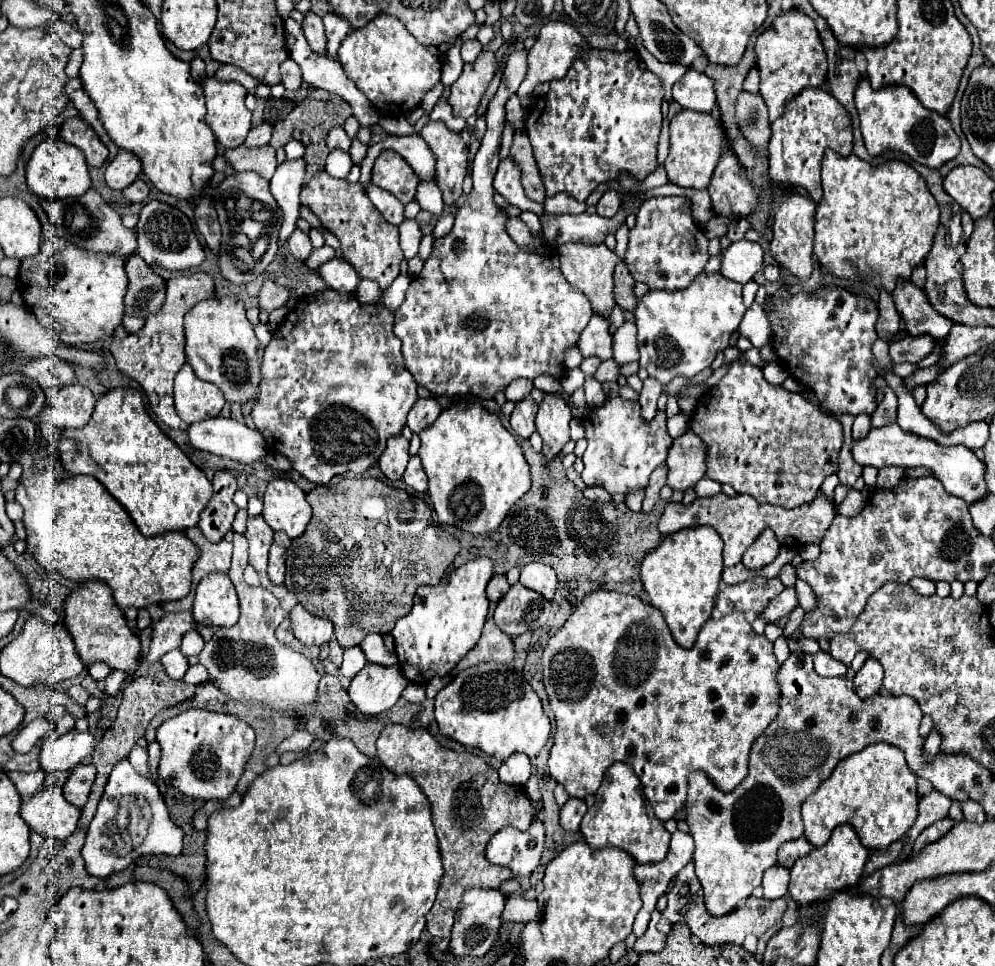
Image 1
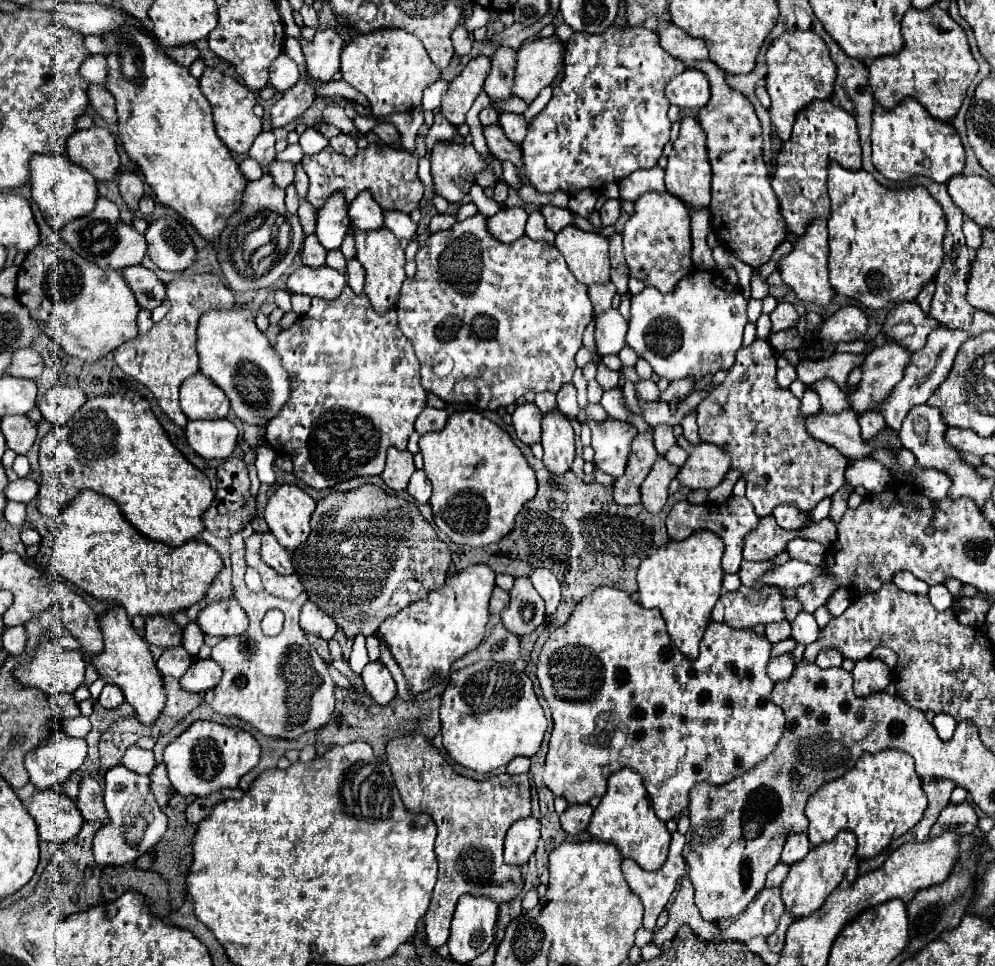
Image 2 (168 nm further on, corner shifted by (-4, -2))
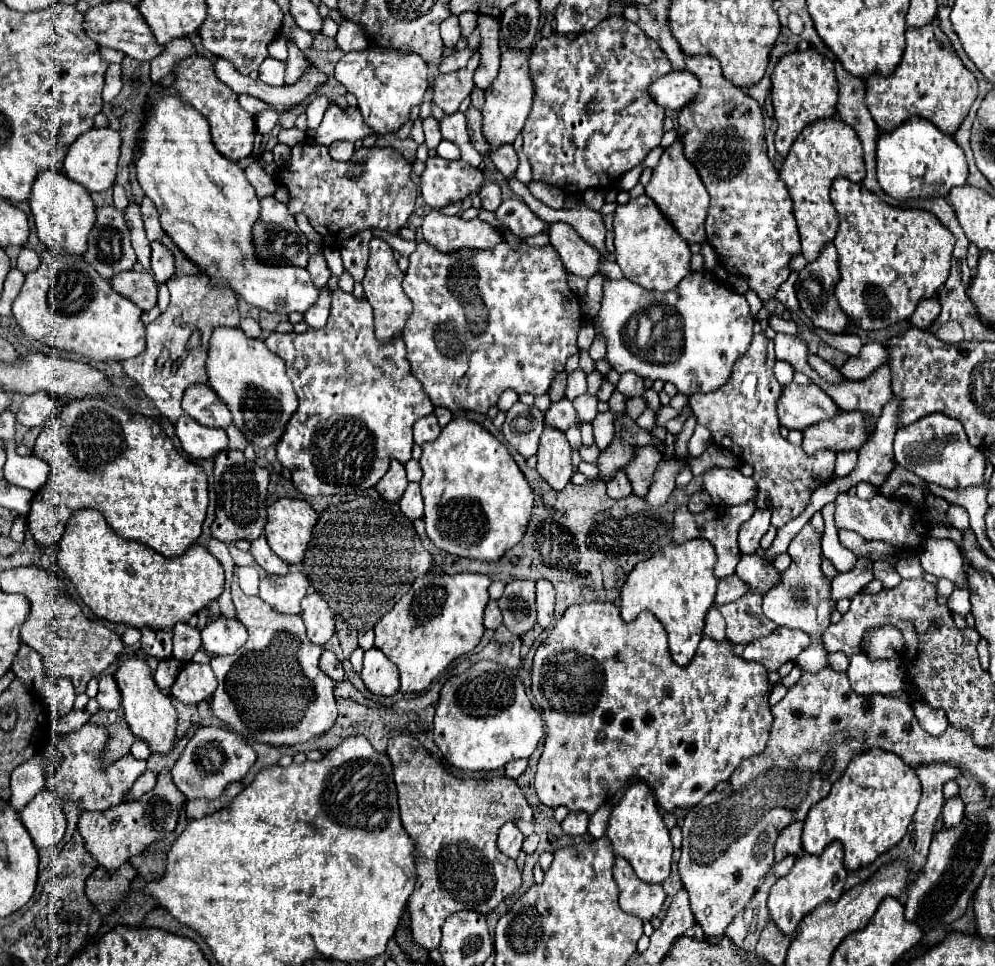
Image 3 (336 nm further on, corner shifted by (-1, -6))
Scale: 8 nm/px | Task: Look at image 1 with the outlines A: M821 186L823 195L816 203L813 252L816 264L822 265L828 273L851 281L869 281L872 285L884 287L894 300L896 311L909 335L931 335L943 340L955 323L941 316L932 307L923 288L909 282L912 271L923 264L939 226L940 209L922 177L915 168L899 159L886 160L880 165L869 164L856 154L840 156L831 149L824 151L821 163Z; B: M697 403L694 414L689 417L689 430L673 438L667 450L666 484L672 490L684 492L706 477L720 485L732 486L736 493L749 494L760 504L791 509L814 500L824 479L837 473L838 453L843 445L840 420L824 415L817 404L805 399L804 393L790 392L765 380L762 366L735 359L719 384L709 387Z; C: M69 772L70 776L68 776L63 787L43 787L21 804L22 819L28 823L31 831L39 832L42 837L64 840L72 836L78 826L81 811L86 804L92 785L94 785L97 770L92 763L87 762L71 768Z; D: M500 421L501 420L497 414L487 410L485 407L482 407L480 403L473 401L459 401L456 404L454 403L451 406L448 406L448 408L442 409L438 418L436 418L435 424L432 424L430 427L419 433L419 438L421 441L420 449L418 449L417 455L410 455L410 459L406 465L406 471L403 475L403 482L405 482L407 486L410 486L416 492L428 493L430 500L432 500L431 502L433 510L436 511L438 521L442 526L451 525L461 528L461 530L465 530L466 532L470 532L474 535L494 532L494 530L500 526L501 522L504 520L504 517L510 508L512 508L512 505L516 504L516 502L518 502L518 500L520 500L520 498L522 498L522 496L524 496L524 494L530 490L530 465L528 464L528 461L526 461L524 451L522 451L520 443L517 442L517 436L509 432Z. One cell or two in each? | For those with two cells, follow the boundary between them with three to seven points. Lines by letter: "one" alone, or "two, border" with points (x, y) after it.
A: two, border (908, 280), (899, 278), (892, 292)
B: two, border (689, 430), (691, 429), (704, 445), (705, 476)
C: two, border (62, 787), (62, 793), (81, 810)
D: two, border (416, 455), (420, 458), (421, 466), (427, 477), (427, 491)

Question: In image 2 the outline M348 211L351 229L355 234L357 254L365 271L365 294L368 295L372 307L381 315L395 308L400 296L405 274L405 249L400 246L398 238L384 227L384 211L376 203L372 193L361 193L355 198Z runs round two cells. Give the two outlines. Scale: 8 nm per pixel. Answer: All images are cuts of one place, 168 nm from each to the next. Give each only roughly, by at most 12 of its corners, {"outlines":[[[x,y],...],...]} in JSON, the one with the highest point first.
{"outlines":[[[361,193],[347,211],[353,230],[384,227],[372,193]],[[386,229],[353,230],[365,294],[381,315],[395,308],[405,249]]]}

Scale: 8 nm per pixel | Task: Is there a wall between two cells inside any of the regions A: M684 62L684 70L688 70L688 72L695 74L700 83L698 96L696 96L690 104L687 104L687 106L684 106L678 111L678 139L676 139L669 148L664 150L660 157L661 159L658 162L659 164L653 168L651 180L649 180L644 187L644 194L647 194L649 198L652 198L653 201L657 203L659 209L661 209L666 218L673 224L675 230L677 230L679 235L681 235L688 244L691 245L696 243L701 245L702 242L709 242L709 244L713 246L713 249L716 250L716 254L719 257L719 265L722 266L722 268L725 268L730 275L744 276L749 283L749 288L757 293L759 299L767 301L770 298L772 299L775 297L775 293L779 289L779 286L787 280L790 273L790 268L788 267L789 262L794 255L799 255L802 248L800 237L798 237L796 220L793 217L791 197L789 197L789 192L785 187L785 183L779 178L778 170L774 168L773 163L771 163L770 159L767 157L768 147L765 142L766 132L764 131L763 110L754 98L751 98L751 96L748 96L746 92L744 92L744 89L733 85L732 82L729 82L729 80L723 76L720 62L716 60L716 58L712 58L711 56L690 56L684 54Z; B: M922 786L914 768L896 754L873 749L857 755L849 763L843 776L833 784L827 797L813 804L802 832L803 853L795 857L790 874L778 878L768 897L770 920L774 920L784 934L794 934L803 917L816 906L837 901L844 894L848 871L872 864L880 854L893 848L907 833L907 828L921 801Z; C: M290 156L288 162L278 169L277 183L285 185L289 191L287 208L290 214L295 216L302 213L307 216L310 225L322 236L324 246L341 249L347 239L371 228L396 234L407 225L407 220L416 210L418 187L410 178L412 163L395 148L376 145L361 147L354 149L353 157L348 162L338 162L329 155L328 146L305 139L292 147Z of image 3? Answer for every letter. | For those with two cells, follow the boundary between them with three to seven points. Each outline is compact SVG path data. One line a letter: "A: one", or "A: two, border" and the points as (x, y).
A: two, border (678, 138), (683, 146), (685, 157), (698, 173), (709, 196), (704, 222), (707, 240)
B: two, border (803, 852), (819, 854), (831, 841), (837, 840), (842, 846), (843, 863), (848, 870)
C: one

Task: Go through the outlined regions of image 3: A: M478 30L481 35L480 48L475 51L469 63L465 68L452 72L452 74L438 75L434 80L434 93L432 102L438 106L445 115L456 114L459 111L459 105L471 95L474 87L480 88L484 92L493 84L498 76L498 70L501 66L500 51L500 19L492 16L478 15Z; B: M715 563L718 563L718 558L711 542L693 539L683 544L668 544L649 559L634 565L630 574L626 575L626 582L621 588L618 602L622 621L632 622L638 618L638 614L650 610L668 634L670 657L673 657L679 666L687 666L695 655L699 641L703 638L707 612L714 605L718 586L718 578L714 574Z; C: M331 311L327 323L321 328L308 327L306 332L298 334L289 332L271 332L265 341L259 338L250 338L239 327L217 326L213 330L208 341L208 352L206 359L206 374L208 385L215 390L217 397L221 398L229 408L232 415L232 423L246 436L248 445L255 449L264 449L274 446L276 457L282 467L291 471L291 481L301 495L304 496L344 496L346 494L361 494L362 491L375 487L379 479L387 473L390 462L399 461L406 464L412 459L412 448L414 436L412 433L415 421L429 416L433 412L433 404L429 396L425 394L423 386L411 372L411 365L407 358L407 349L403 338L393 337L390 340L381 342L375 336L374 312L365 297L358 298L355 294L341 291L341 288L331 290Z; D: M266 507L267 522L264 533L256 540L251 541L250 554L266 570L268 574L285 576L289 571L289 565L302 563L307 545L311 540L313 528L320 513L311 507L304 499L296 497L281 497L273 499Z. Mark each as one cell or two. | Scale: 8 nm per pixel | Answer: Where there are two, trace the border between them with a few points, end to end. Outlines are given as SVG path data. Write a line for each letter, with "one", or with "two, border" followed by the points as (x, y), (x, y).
A: two, border (477, 50), (479, 62), (473, 73), (473, 83), (475, 86)
B: one
C: two, border (264, 341), (284, 362), (297, 399), (297, 407), (284, 426), (275, 447)
D: two, border (264, 532), (266, 543), (269, 547), (290, 564)

